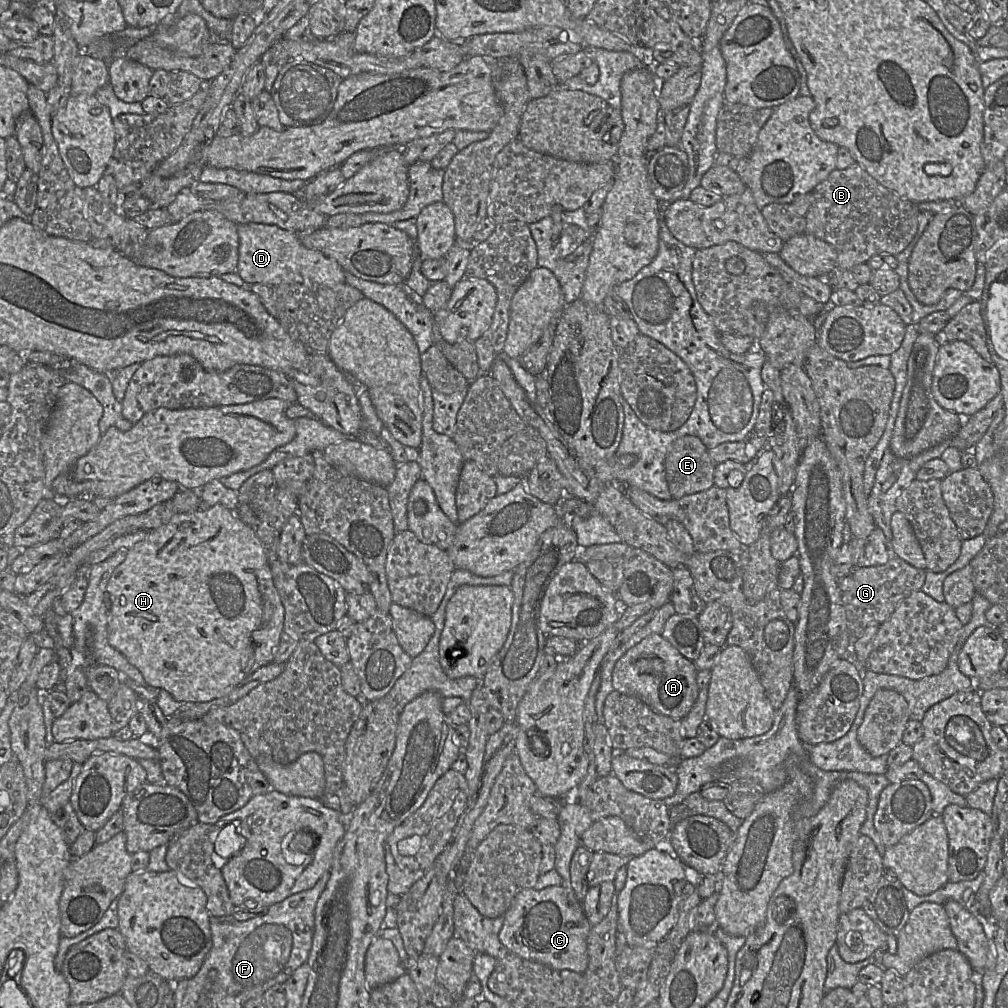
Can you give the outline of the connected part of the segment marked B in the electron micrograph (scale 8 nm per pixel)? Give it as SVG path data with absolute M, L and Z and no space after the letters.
M855 162L846 169L834 169L812 191L813 201L804 216L805 233L824 240L837 252L837 268L851 270L855 265L866 263L872 256L882 253L896 255L912 241L918 228L918 203L901 198L878 183L860 164Z

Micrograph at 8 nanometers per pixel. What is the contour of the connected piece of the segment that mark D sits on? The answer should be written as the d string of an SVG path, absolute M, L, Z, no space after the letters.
M237 224L239 258L236 272L247 286L265 284L276 288L282 284L334 287L344 284L346 271L332 258L317 250L306 248L300 234L276 225Z

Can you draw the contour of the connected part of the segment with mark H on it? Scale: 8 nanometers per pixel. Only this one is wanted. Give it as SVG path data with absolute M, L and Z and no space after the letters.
M222 504L201 506L199 510L180 513L169 522L150 530L148 535L129 549L125 560L112 573L107 587L111 597L108 638L118 650L143 675L148 686L166 690L176 701L209 702L229 694L246 677L258 668L273 662L284 627L284 607L274 585L271 567L255 531L246 525L234 511Z

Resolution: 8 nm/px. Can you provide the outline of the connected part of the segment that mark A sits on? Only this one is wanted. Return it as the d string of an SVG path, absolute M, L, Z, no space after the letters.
M651 634L617 660L612 672L612 686L622 694L640 699L660 714L683 719L700 692L697 671L694 662L685 658L661 634Z

